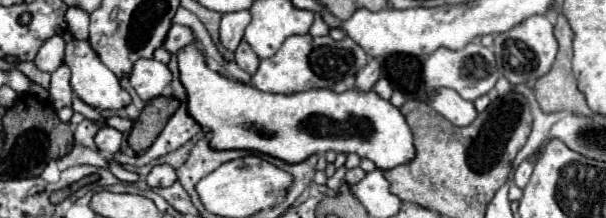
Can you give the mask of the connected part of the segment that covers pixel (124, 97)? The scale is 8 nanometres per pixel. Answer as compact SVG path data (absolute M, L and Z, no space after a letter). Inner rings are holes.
M69 38L65 48L65 64L71 68L71 88L85 104L101 110L119 110L131 104L131 96L119 86L117 76L97 58L97 52L87 40Z

